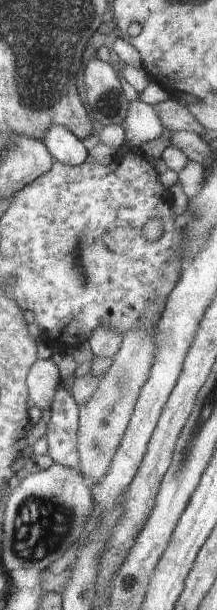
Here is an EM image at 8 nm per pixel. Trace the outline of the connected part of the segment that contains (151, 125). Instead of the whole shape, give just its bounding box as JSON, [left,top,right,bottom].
[125,100,165,150]

